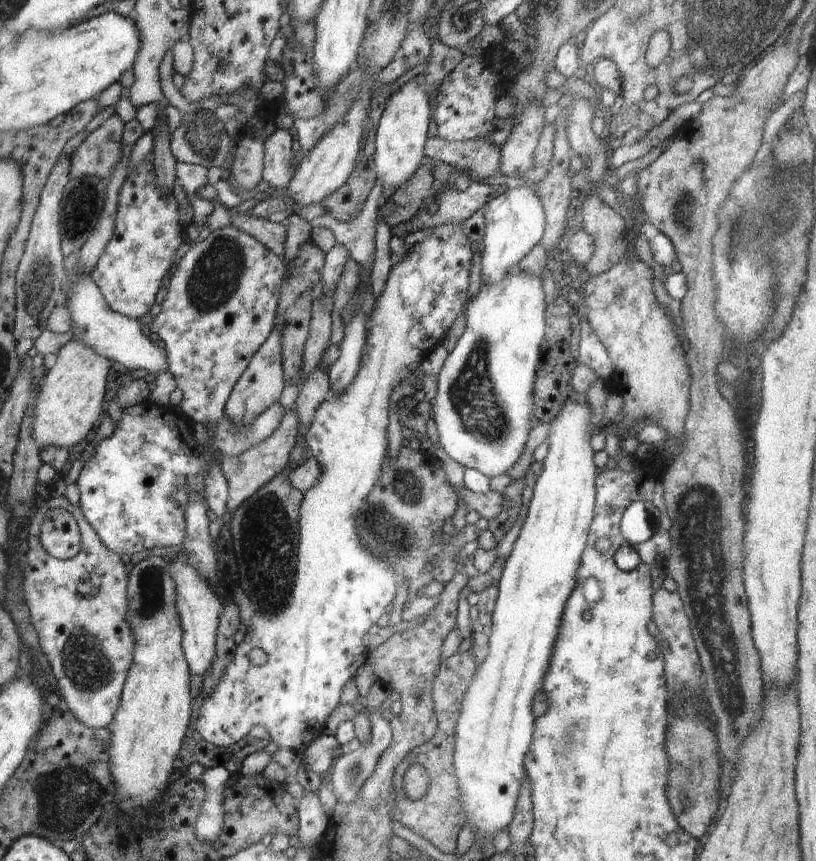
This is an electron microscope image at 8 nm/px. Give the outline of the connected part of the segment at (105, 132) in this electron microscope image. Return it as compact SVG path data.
M112 114L92 131L70 155L70 179L88 175L110 178L122 160L124 126L125 122Z

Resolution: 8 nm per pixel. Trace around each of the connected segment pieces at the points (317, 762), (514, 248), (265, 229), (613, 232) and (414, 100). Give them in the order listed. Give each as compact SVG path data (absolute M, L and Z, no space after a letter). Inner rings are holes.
M322 734L304 751L307 768L322 776L332 768L339 755L340 744L333 735Z
M529 181L523 186L507 188L504 194L486 204L485 234L482 239L485 249L480 253L483 283L499 282L542 240L545 214L534 186L535 184Z
M234 207L229 209L229 212L230 222L232 222L233 227L250 234L274 254L283 254L281 247L284 245L287 234L284 223L270 222L263 218L250 216L246 212L240 214L240 212L234 210Z
M592 194L588 196L582 202L582 212L583 212L583 228L589 230L593 236L594 240L594 252L590 257L590 260L581 267L581 271L584 273L585 277L591 275L599 275L618 263L622 262L624 258L625 250L628 250L628 240L625 240L627 235L626 225L622 224L623 221L620 219L620 213L616 213L614 209L606 204L601 196L597 194Z
M412 79L391 95L386 110L382 112L376 128L374 168L376 181L387 191L404 186L416 172L424 158L424 144L428 139L430 124L430 102L424 86L418 86Z

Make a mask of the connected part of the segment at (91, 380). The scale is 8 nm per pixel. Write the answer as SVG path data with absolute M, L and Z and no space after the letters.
M71 338L62 346L41 380L40 392L34 404L32 436L40 450L50 446L70 449L70 446L86 438L102 412L111 362L105 356L98 356L93 348L76 338Z

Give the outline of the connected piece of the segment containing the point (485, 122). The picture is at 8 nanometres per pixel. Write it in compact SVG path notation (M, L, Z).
M465 56L457 65L454 70L437 88L437 104L433 108L433 118L438 125L436 130L438 131L438 137L444 138L449 141L464 141L465 139L486 139L493 135L495 128L495 115L494 109L496 104L496 98L498 98L498 83L500 76L493 74L490 70L490 66L486 66L482 62L481 58L467 57Z

